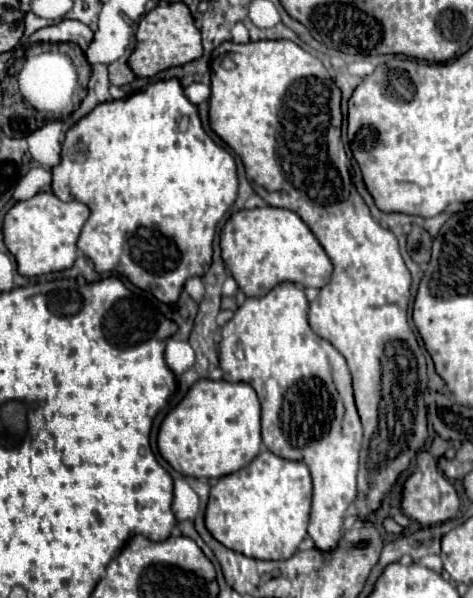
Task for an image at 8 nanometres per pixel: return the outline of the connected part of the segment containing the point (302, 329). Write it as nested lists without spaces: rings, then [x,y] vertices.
[[[283,282],[279,286],[275,286],[267,296],[263,298],[247,298],[243,306],[239,306],[235,310],[235,316],[229,320],[229,326],[225,324],[221,330],[221,342],[219,342],[219,366],[223,370],[223,380],[227,382],[247,382],[255,388],[259,402],[261,402],[261,436],[263,436],[263,444],[275,454],[281,456],[285,460],[293,460],[293,462],[303,462],[307,464],[311,476],[313,476],[313,486],[315,486],[315,494],[313,494],[313,508],[311,508],[311,522],[309,522],[309,536],[315,542],[315,548],[321,552],[333,552],[339,546],[341,540],[341,528],[343,528],[343,520],[345,520],[345,512],[347,508],[353,504],[355,496],[357,496],[357,470],[359,470],[359,452],[361,452],[361,442],[363,442],[363,428],[359,418],[349,418],[351,422],[345,424],[345,404],[335,388],[333,382],[333,374],[331,374],[331,364],[329,364],[329,352],[327,340],[319,340],[319,336],[311,330],[309,322],[307,322],[307,310],[309,310],[309,302],[305,298],[305,292],[301,286],[293,284],[293,282]]]

